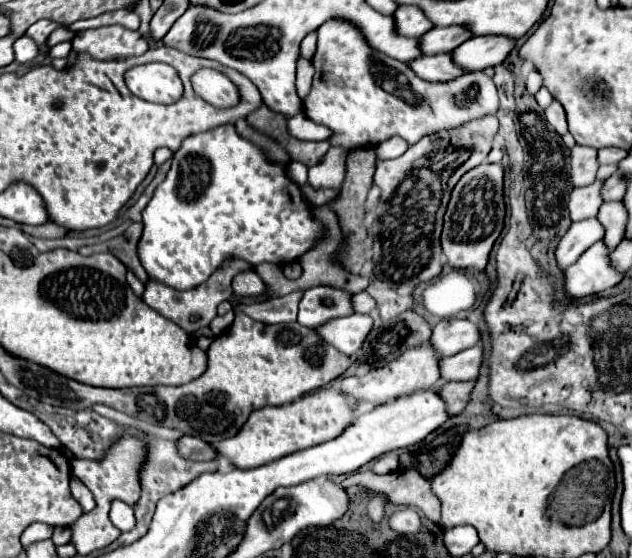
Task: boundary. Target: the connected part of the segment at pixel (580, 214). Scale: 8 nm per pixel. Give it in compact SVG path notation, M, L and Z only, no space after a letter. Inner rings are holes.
M594 180L588 186L576 188L570 194L570 218L572 222L576 220L584 220L584 218L594 218L598 214L598 208L602 206L602 198L600 198L600 190L604 186L604 180Z

